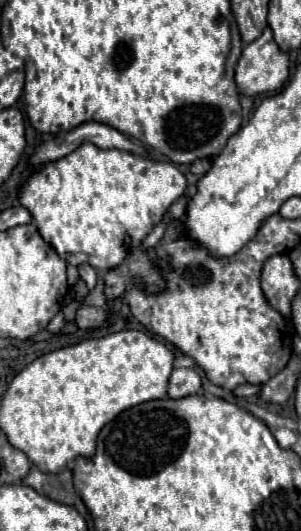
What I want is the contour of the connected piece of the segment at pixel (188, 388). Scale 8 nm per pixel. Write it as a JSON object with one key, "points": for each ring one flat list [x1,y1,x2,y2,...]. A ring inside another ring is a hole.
{"points":[[174,368,168,380,168,396,184,398,200,392,200,376,192,368]]}

